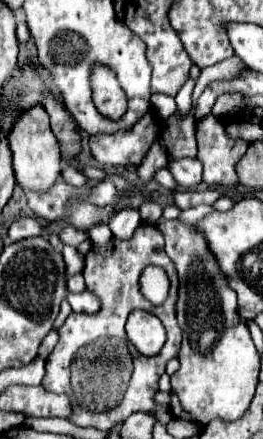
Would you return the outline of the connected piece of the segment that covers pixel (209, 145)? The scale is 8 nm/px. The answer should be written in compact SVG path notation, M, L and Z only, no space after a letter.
M213 114L205 116L197 124L197 158L203 164L203 182L209 186L235 186L235 164L247 150L247 144L241 140L229 140L225 136L225 122Z

